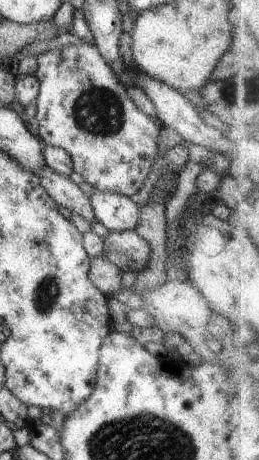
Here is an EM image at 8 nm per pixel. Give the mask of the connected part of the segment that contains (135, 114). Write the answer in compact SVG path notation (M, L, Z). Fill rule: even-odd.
M83 44L75 47L75 45L69 45L59 49L51 50L48 53L44 53L36 56L38 66L36 72L37 79L40 81L39 93L37 96L37 112L35 113L37 121L39 121L39 127L36 129L36 135L39 135L41 141L45 141L47 145L55 146L64 149L72 159L74 171L79 173L85 182L92 185L94 189L101 190L102 192L113 192L121 194L130 198L135 198L138 191L143 187L147 176L153 169L154 163L158 159L158 145L157 141L159 137L158 125L154 122L151 116L145 114L137 105L127 96L126 85L119 81L113 68L105 61L105 58L99 53L95 44Z

